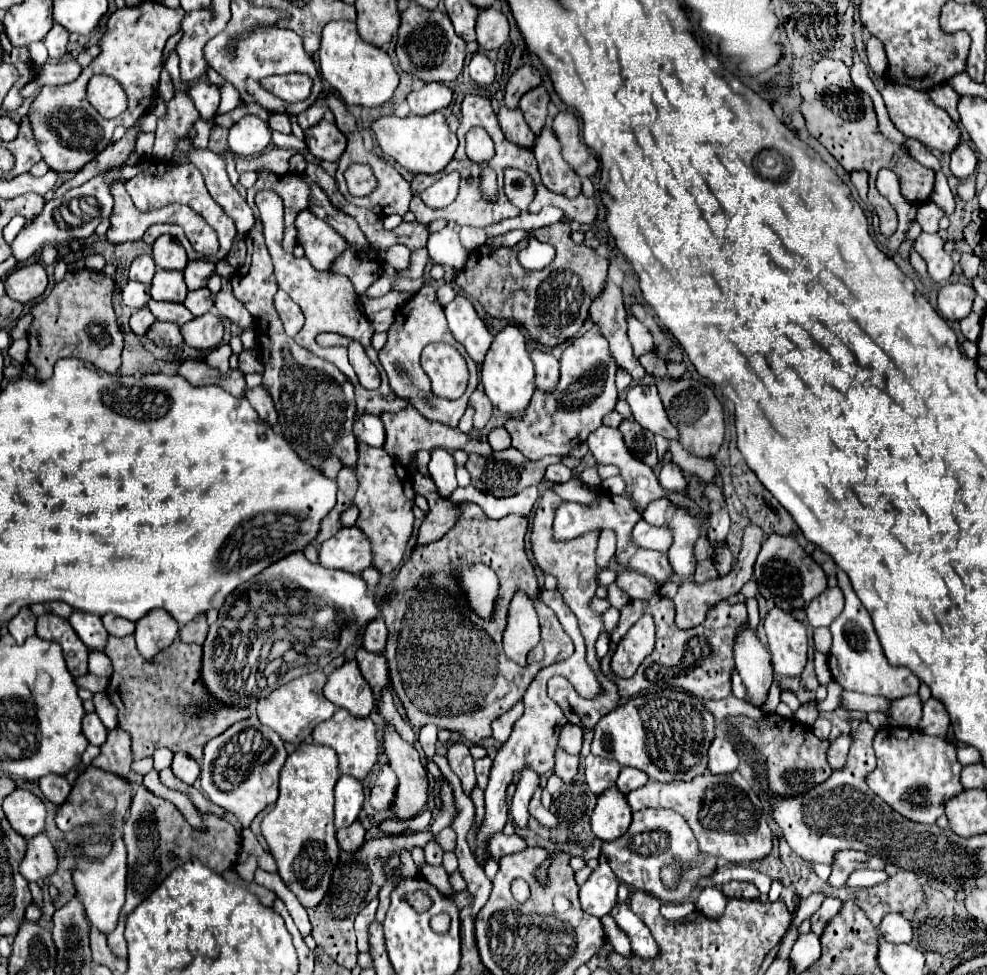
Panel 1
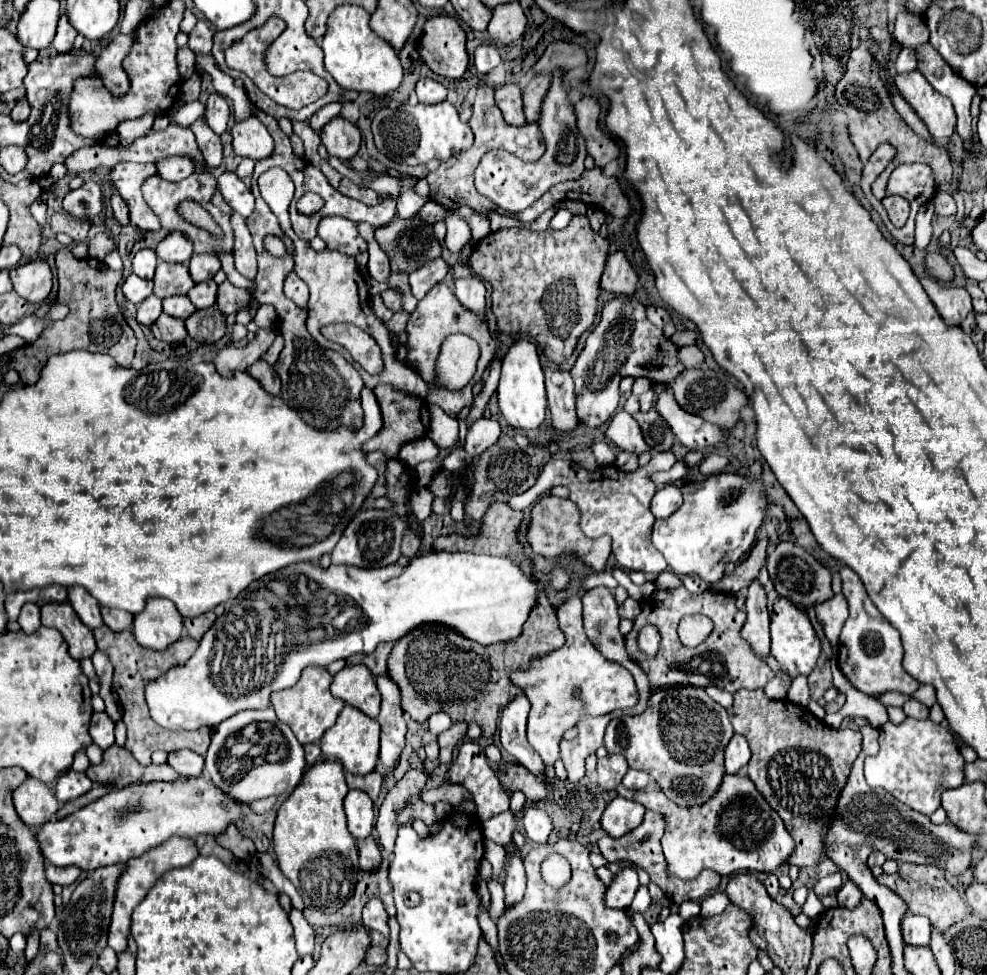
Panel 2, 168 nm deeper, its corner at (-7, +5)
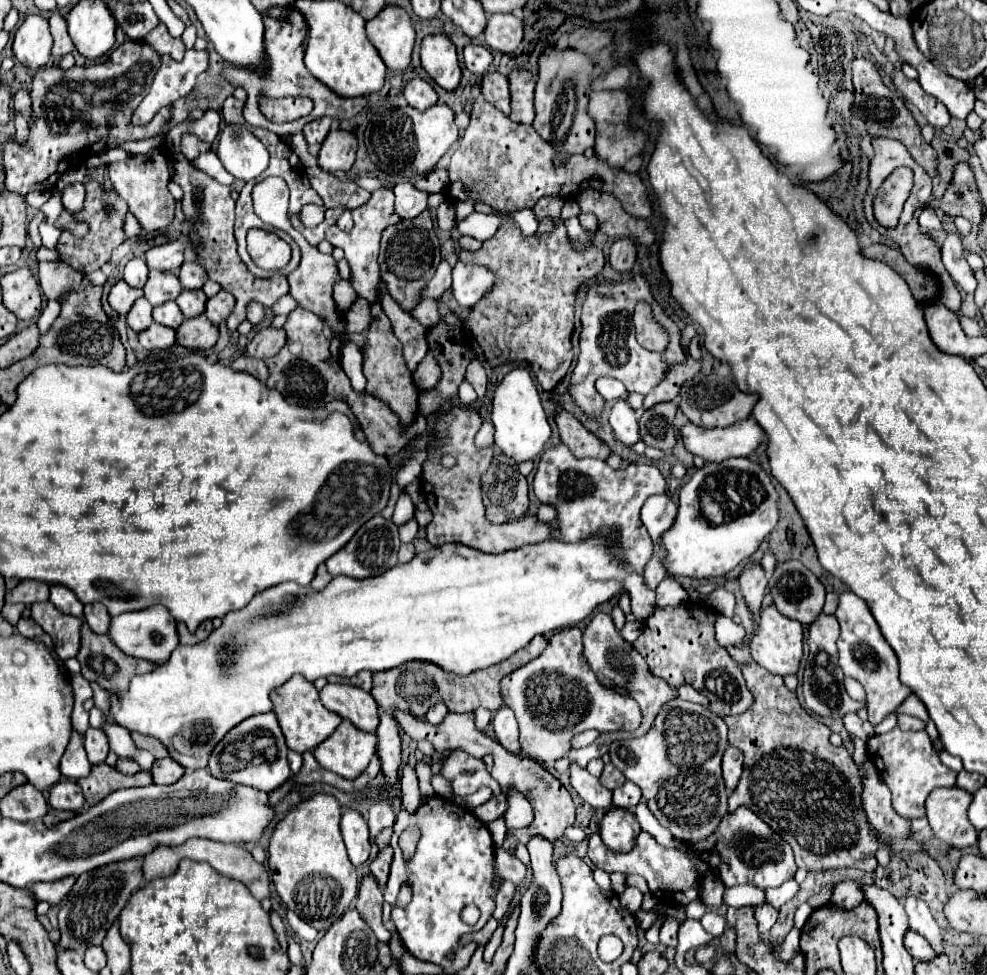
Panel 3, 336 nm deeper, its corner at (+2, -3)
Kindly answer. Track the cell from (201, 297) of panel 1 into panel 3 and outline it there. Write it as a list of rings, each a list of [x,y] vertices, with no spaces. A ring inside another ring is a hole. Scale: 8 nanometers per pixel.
[[[201,289],[199,291],[183,291],[175,299],[175,303],[179,305],[179,309],[183,311],[185,317],[201,315],[205,311],[205,301],[207,301],[207,297],[205,297],[205,293]]]

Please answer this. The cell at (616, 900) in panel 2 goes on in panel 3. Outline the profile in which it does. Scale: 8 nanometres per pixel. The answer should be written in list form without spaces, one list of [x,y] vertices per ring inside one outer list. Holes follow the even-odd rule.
[[[627,887],[627,891],[623,895],[619,895],[619,899],[621,899],[621,905],[625,909],[635,913],[641,907],[641,903],[643,903],[643,893],[637,887]]]

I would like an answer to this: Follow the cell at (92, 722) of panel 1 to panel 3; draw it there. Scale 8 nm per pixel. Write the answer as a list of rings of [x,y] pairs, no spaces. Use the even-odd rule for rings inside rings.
[[[87,729],[85,731],[85,749],[89,755],[91,765],[103,763],[107,753],[109,753],[109,743],[107,743],[107,735],[101,729]]]

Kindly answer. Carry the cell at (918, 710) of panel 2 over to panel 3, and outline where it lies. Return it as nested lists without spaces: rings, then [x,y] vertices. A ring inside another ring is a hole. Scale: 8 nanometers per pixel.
[[[903,713],[897,715],[898,726],[902,731],[921,731],[925,729],[925,723],[917,717],[911,717],[911,715],[905,715]]]

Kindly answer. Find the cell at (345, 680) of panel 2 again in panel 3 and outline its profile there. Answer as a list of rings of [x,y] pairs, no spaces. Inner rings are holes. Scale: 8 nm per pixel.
[[[325,685],[321,701],[329,711],[351,721],[357,729],[375,733],[379,725],[379,705],[371,693],[351,685]]]

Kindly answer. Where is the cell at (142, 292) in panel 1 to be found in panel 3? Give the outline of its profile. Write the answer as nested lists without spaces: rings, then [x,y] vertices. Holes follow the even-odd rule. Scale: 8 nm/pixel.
[[[121,279],[121,281],[117,281],[117,283],[111,287],[109,305],[111,305],[117,313],[125,315],[141,295],[143,295],[143,289],[133,289],[133,287],[129,287],[129,285]]]

